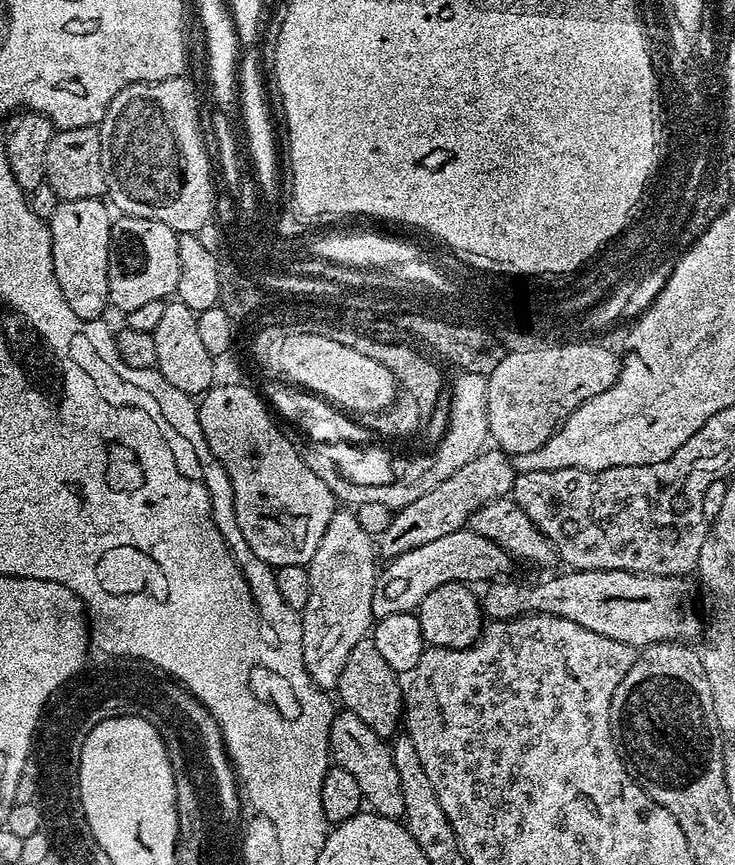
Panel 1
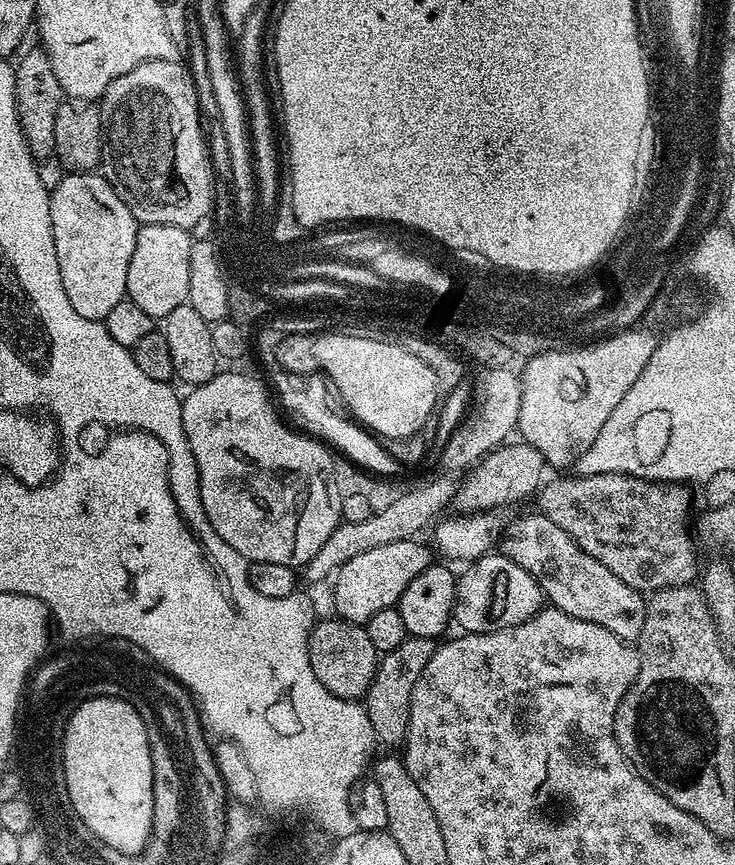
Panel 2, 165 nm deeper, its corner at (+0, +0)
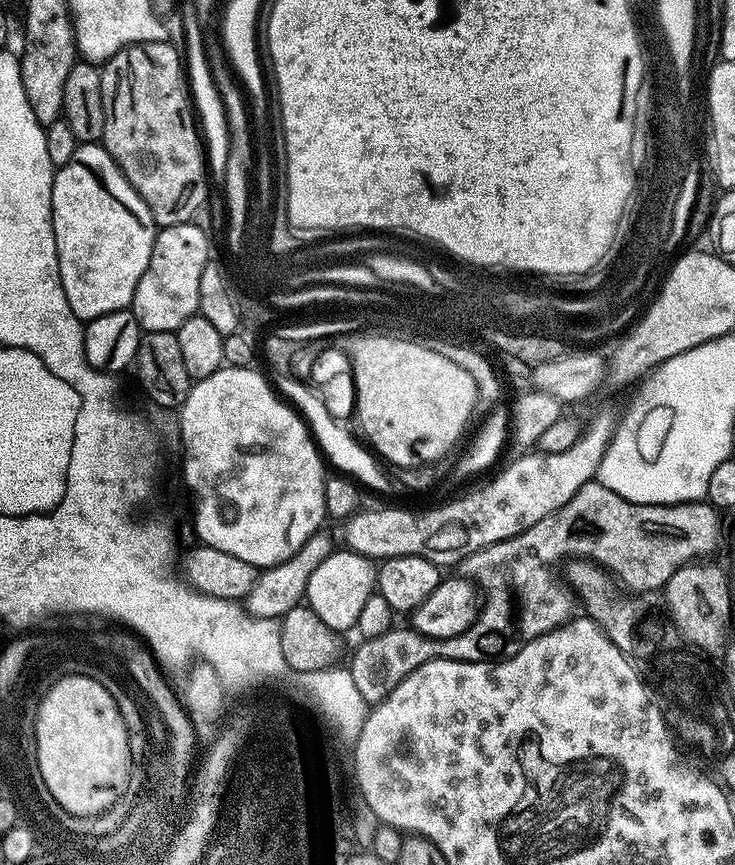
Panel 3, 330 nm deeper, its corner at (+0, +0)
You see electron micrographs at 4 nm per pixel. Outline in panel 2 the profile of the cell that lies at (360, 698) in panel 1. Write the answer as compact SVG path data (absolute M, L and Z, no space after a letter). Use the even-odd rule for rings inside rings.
M339 618L319 619L308 636L311 669L326 690L343 700L359 701L368 692L377 672L380 653L374 650L363 625L354 625Z

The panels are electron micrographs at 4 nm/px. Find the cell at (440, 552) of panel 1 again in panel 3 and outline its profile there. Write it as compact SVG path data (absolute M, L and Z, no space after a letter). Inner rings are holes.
M335 550L317 570L310 576L306 604L312 608L327 626L341 634L355 629L358 622L358 613L366 598L370 598L377 591L376 573L377 565L369 557L351 550Z

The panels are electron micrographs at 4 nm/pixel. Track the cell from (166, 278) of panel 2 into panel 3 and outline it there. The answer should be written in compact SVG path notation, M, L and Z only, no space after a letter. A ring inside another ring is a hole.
M190 223L165 224L157 231L148 271L138 282L136 296L130 305L130 311L135 314L144 332L175 330L182 322L186 322L190 310L197 307L200 271L210 260L208 241L209 234ZM160 300L168 307L168 312L156 312Z

